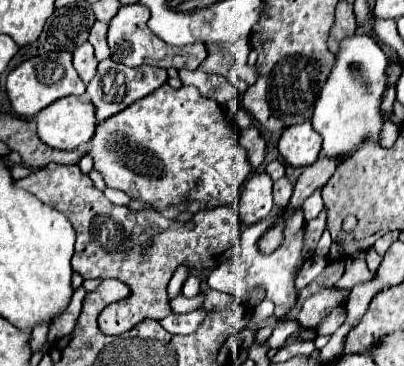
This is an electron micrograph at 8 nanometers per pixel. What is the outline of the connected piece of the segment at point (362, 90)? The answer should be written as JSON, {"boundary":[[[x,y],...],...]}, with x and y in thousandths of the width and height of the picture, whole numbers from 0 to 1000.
{"boundary":[[[903,87],[874,93],[839,120],[839,142],[829,158],[834,164],[809,224],[790,246],[790,268],[770,317],[775,350],[800,372],[800,421],[809,432],[869,426],[869,415],[884,410],[894,393],[938,388],[943,344],[958,333],[958,322],[938,301],[943,257],[958,219],[958,153],[938,131],[933,109]]]}

